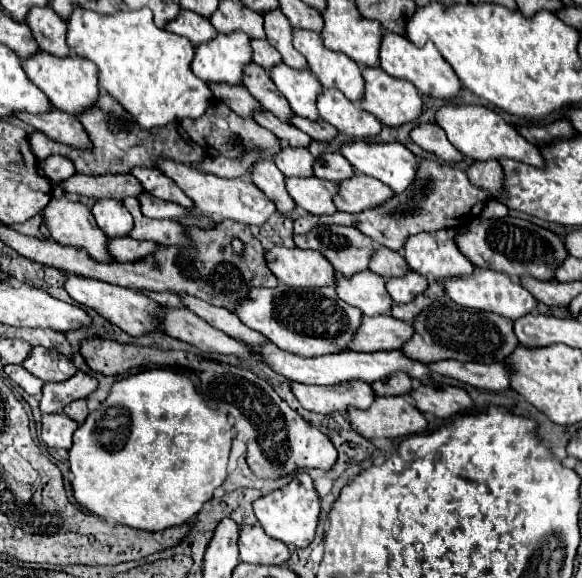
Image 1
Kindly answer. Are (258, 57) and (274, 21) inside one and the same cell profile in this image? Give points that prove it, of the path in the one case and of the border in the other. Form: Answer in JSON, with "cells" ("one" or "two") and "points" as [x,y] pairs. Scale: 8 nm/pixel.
{"cells":"two","points":[[266,39],[267,42],[271,44],[271,46],[274,46],[281,53],[282,63]]}

